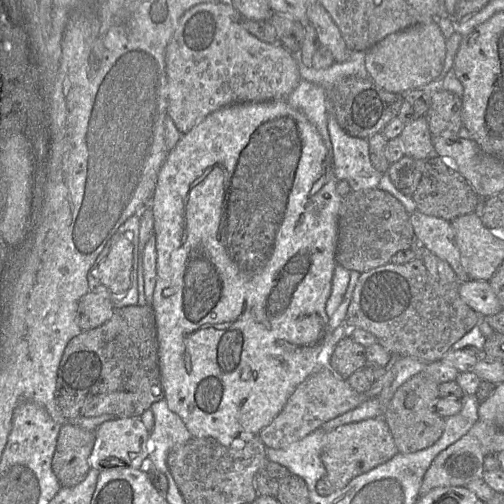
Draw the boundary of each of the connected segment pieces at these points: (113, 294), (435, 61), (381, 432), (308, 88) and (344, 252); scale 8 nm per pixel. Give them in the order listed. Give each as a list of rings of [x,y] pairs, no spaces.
[[[137,214],[129,217],[108,240],[87,275],[89,292],[106,296],[114,308],[138,305],[137,266],[139,226],[140,219]]]
[[[436,20],[390,34],[365,53],[369,78],[381,89],[403,95],[436,81],[441,75],[446,55],[446,39]]]
[[[382,417],[340,426],[327,433],[326,444],[321,454],[326,476],[318,481],[317,491],[322,496],[328,496],[343,489],[357,476],[386,463],[398,453],[389,427]]]
[[[300,80],[297,87],[286,98],[287,103],[302,113],[317,129],[328,150],[331,142],[327,129],[327,93],[316,84]]]
[[[377,188],[351,191],[341,202],[336,262],[347,270],[364,273],[390,263],[399,251],[413,247],[415,236],[409,213],[390,193]]]

